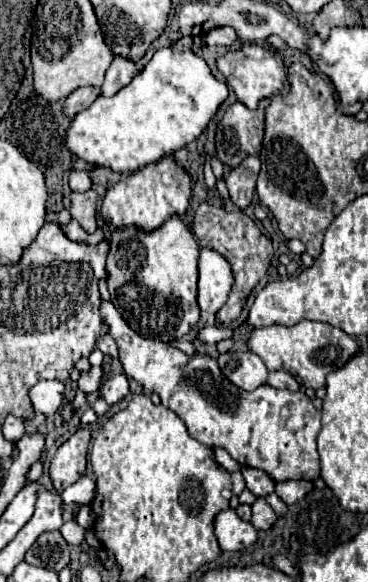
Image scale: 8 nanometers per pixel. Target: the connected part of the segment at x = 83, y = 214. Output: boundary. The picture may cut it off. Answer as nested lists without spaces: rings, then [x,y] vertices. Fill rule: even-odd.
[[[88,190],[88,192],[72,192],[68,196],[70,200],[70,214],[72,218],[88,232],[92,234],[96,228],[98,228],[98,220],[96,220],[96,214],[98,214],[98,192],[96,190]]]

